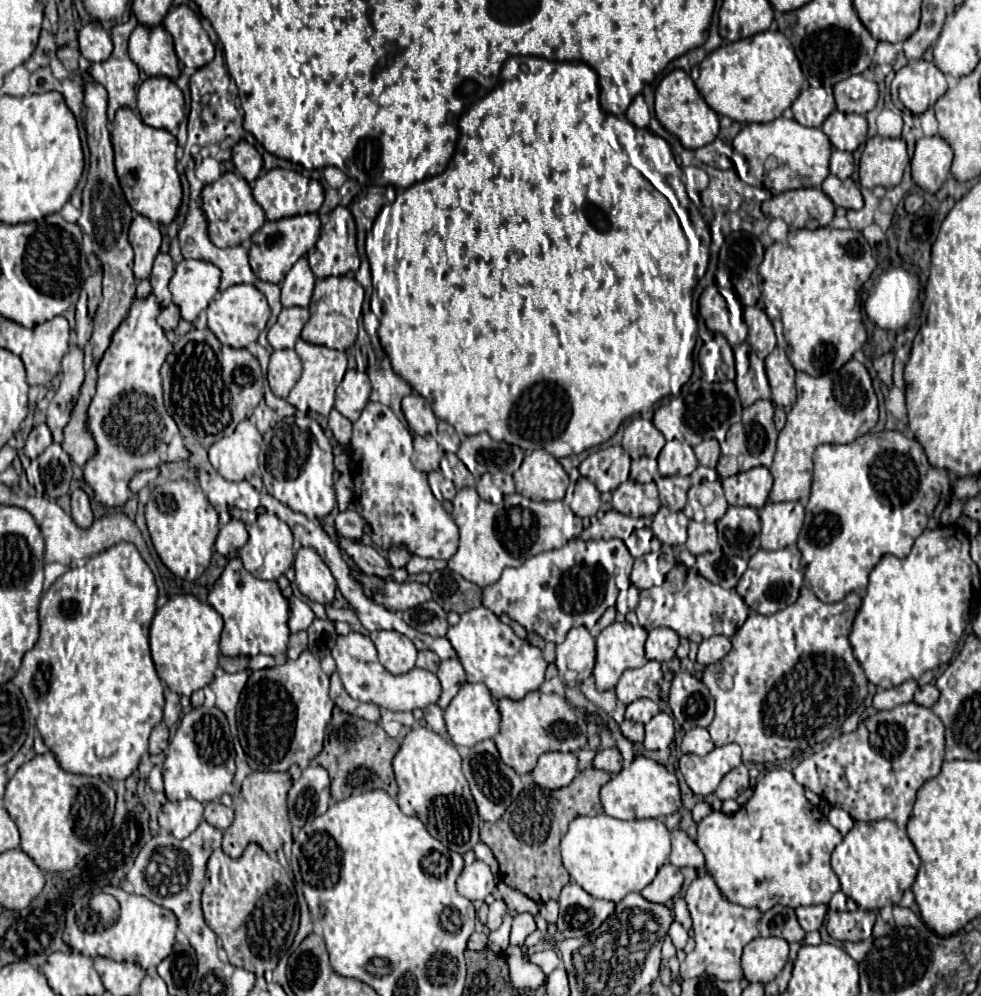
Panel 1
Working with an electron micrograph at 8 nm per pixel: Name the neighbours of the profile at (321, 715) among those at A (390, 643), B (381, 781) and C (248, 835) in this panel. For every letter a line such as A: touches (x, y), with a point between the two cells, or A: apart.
A: apart
B: touches (323, 740)
C: touches (270, 770)

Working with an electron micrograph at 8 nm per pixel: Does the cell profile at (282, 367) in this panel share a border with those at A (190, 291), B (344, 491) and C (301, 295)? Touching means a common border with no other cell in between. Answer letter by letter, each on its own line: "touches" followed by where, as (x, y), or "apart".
A: apart
B: apart
C: apart

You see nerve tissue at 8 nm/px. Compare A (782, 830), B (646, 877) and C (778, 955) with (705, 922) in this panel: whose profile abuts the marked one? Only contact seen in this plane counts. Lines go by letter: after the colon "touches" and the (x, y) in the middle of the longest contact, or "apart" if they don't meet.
A: touches (728, 899)
B: apart
C: touches (742, 953)

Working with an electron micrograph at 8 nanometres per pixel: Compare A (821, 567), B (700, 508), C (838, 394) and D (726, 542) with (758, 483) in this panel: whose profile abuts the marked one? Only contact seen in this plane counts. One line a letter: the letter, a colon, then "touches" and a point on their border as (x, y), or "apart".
A: apart
B: touches (723, 492)
C: touches (772, 484)
D: touches (745, 505)

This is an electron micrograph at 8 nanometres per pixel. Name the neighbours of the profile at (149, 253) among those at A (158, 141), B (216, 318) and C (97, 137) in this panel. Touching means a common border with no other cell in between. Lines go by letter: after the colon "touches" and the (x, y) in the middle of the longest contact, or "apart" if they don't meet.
A: touches (148, 219)
B: apart
C: touches (132, 248)

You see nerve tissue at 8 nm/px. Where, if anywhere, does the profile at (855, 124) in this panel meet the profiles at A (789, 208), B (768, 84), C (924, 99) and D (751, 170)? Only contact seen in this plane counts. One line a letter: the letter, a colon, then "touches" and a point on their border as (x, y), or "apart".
A: apart
B: apart
C: apart
D: touches (827, 137)

